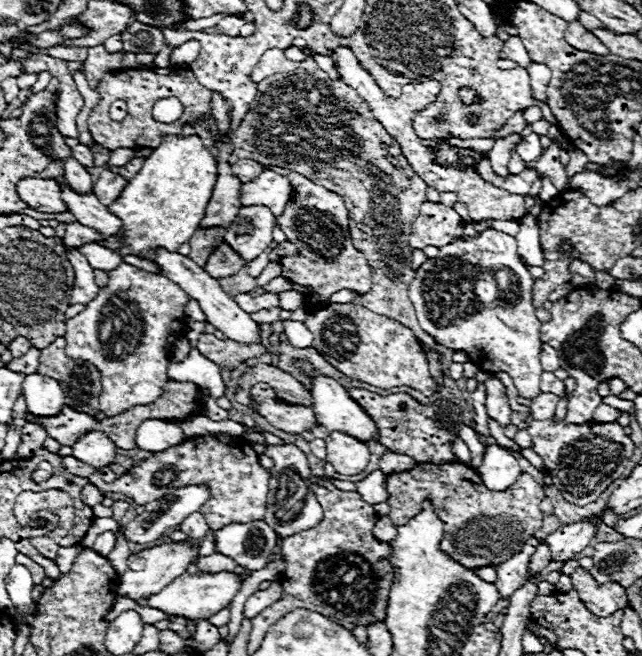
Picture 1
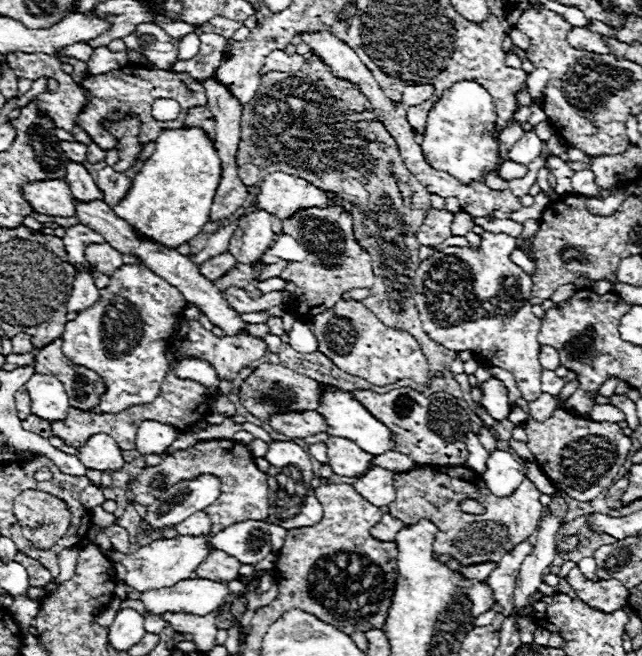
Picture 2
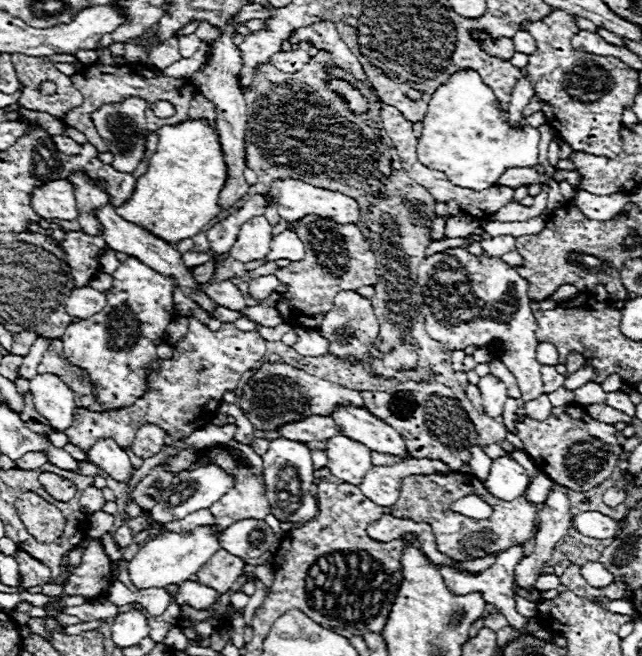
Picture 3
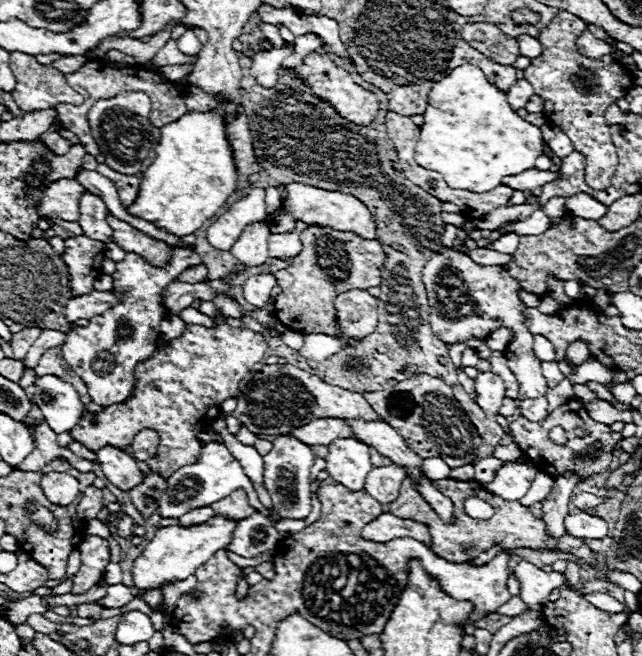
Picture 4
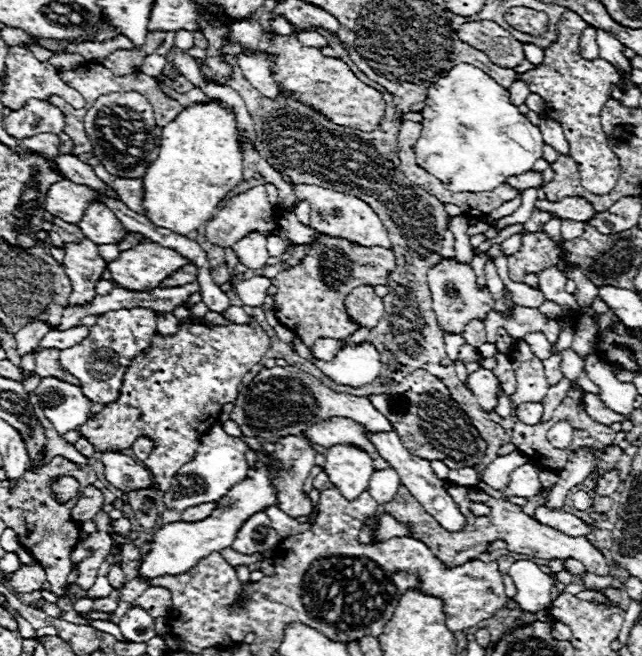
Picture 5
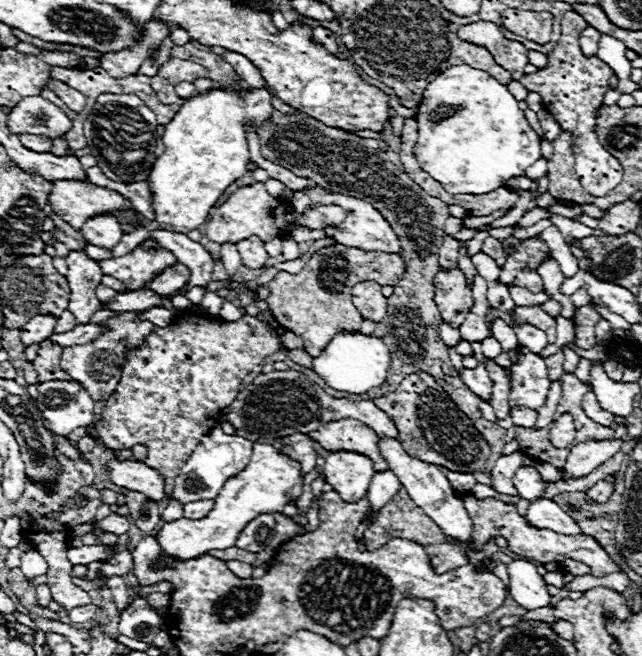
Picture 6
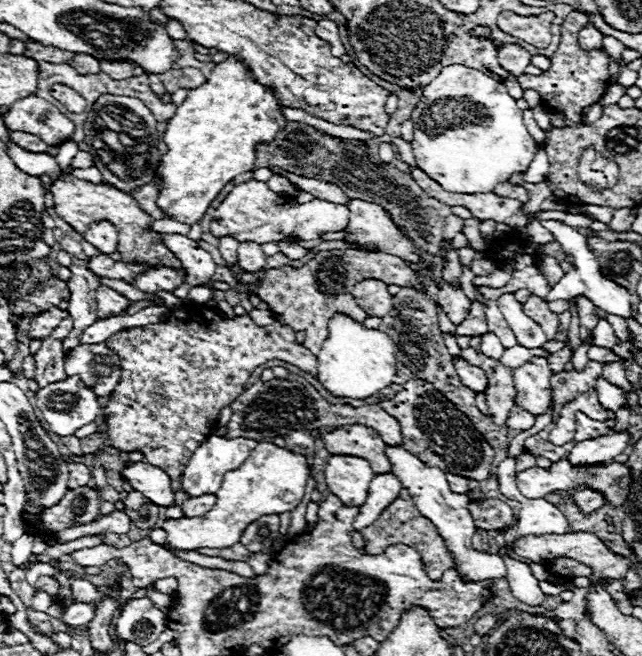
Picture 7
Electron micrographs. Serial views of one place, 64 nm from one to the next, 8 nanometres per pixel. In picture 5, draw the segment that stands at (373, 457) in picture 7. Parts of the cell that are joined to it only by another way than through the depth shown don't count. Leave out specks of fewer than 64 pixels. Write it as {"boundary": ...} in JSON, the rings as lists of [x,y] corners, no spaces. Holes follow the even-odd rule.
{"boundary":[[[328,418],[320,424],[314,424],[308,428],[308,432],[302,432],[310,444],[320,444],[324,448],[330,448],[332,444],[354,444],[364,448],[372,460],[374,468],[388,468],[388,462],[376,452],[374,444],[364,436],[364,426],[348,420],[348,418]]]}

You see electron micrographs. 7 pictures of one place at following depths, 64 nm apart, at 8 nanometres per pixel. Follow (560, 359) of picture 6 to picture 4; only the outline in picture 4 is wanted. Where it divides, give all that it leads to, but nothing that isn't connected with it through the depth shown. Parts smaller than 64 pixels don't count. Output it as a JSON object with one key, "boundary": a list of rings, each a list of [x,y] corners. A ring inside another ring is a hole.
{"boundary":[[[542,362],[542,372],[548,388],[556,388],[564,380],[564,374],[558,370],[558,362]]]}

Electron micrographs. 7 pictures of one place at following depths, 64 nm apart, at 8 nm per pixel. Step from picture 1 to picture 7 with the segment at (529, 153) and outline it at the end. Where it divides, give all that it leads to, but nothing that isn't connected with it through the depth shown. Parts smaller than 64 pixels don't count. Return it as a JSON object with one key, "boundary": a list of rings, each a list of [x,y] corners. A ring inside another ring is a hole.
{"boundary":[[[462,64],[446,66],[436,80],[422,88],[420,102],[414,108],[410,120],[414,122],[412,150],[416,164],[448,192],[492,192],[500,182],[506,182],[512,174],[524,172],[538,150],[538,144],[526,130],[522,110],[516,106],[516,100],[508,94],[504,84],[480,70]]]}

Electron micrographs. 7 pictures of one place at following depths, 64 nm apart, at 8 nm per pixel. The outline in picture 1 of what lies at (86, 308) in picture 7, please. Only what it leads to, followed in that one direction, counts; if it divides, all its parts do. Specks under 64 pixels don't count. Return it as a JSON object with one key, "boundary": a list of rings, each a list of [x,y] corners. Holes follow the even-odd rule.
{"boundary":[[[70,222],[70,224],[66,224],[66,236],[62,240],[64,240],[66,246],[78,248],[82,244],[100,240],[100,234],[96,230],[92,230],[92,228],[84,228],[80,222]]]}

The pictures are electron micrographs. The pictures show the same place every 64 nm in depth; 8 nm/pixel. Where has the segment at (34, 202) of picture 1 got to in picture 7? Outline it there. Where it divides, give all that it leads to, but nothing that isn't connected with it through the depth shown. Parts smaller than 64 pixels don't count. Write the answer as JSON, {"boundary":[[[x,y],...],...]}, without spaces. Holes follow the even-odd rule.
{"boundary":[[[64,176],[60,180],[52,182],[52,198],[54,198],[54,210],[60,218],[64,218],[76,232],[84,232],[92,222],[98,220],[110,220],[118,234],[120,244],[118,250],[122,254],[124,262],[150,262],[156,266],[170,266],[170,268],[182,268],[180,260],[164,246],[158,232],[144,232],[146,226],[150,226],[152,218],[140,210],[136,200],[120,190],[116,190],[110,184],[92,184],[86,180],[80,180],[76,176]]]}

